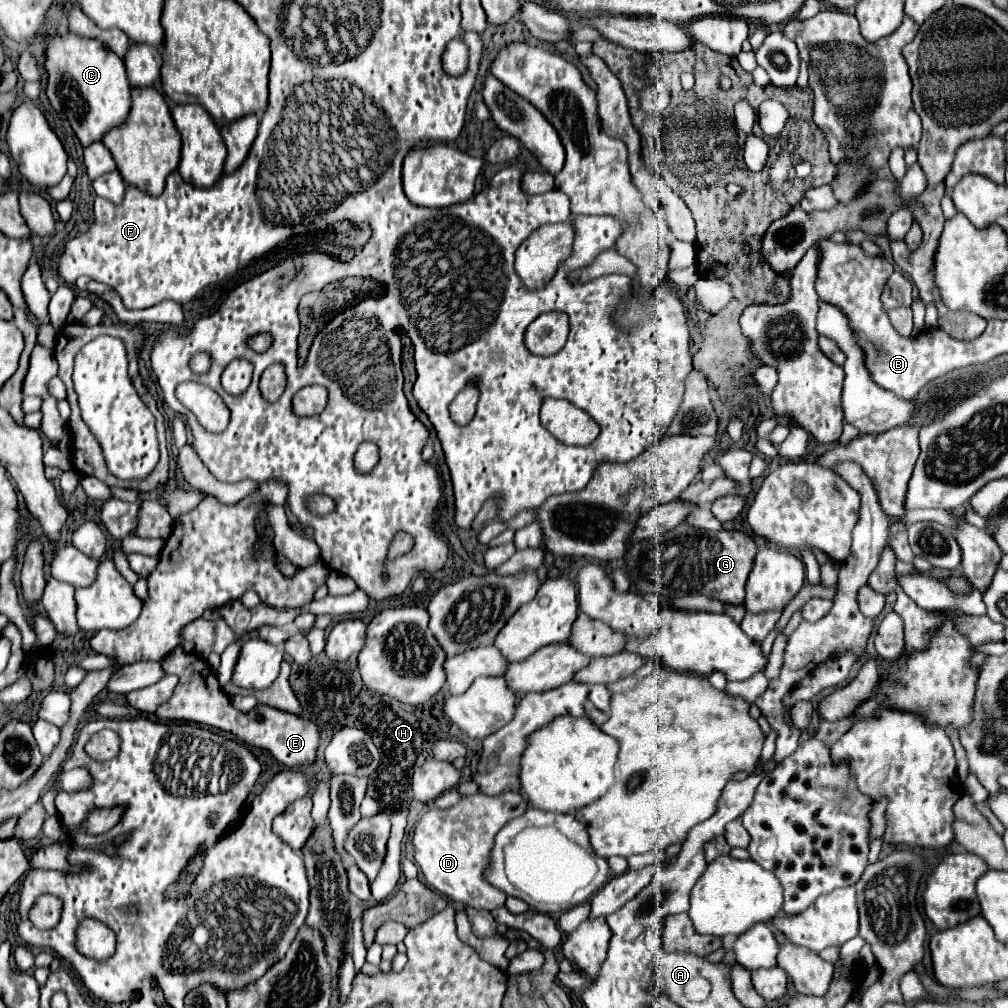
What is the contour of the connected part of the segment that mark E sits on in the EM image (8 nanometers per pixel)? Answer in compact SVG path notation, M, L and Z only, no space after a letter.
M178 645L168 657L162 659L162 669L166 675L176 675L178 685L172 697L156 709L156 717L162 721L186 721L196 725L208 725L226 733L236 735L250 747L268 749L276 761L288 767L308 767L316 761L316 751L320 745L320 729L300 715L292 715L268 705L256 705L252 711L242 713L230 705L226 693L222 693L220 683L208 663L200 659L196 653L186 653L182 645Z

